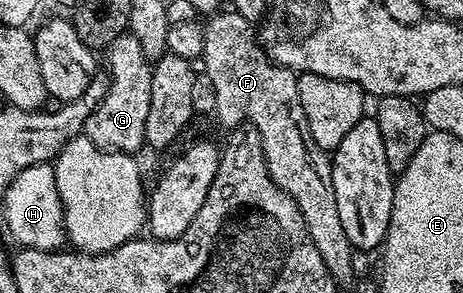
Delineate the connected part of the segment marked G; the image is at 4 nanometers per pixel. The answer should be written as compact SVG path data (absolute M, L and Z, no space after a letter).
M126 32L106 49L108 84L103 102L92 112L84 124L84 135L95 146L110 152L129 155L145 144L146 122L151 108L152 65L139 40Z

